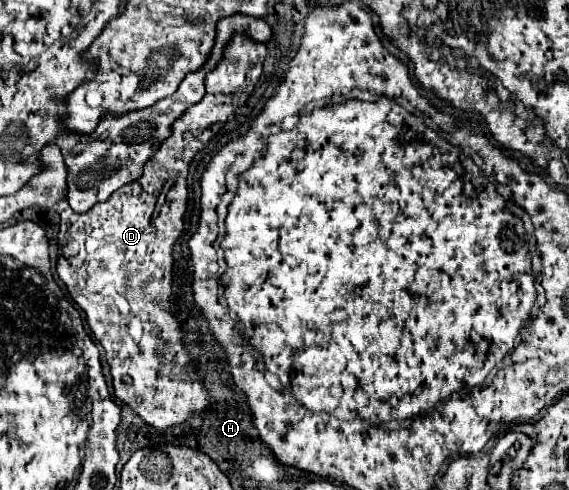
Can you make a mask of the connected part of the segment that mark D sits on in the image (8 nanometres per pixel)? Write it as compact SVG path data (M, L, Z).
M233 40L225 60L213 72L209 72L205 80L205 98L189 108L189 112L177 120L177 124L173 124L173 136L161 144L157 156L145 164L141 180L119 188L107 202L93 206L89 212L77 214L77 220L69 224L69 240L65 240L65 244L57 244L57 274L67 286L71 298L85 312L95 340L105 348L105 358L113 378L113 394L133 412L137 412L145 424L157 430L179 426L187 422L195 412L207 412L213 406L211 396L199 380L195 368L185 368L193 358L185 350L185 332L181 332L181 324L169 306L173 286L171 254L173 244L183 234L183 218L189 202L189 164L193 162L193 156L219 134L229 116L253 94L255 84L263 74L263 60L267 54L269 50L265 44L253 44L253 40Z

